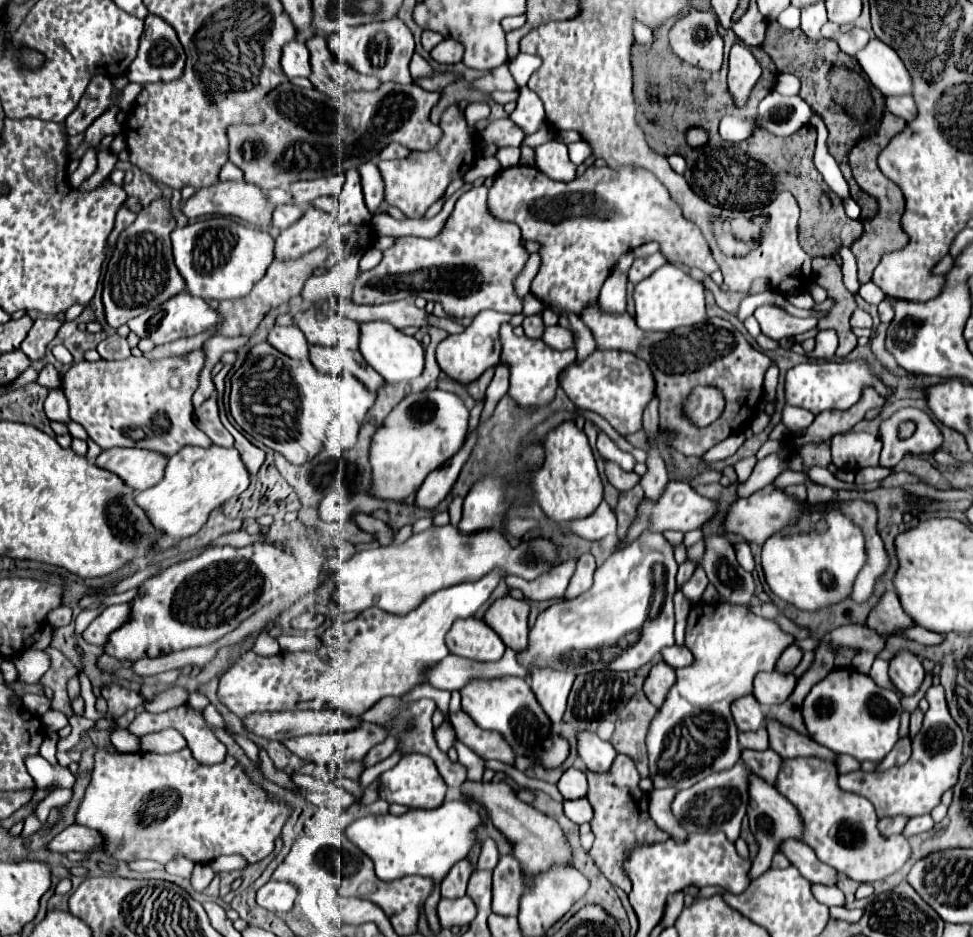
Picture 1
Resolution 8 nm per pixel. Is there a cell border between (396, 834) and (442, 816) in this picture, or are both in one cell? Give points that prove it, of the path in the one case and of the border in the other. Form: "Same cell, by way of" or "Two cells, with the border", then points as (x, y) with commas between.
Same cell, by way of (397, 841)

